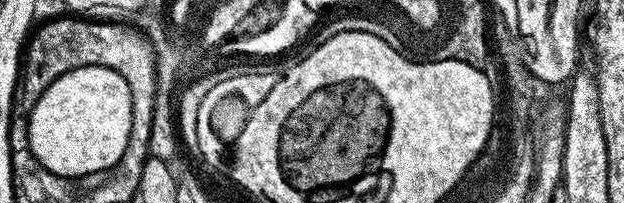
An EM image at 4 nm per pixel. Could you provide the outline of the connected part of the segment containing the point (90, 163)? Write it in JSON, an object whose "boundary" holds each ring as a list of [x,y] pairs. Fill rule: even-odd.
{"boundary":[[[99,65],[82,66],[76,71],[68,71],[62,73],[55,79],[47,89],[41,90],[37,94],[38,102],[34,105],[34,110],[29,110],[30,126],[28,127],[28,135],[30,136],[30,150],[36,161],[39,161],[48,171],[52,171],[58,177],[67,177],[69,179],[79,179],[78,177],[86,177],[89,173],[105,174],[114,165],[121,162],[128,147],[129,137],[132,133],[132,95],[128,83],[124,83],[124,79],[116,71],[112,71],[108,67],[100,67]]]}

